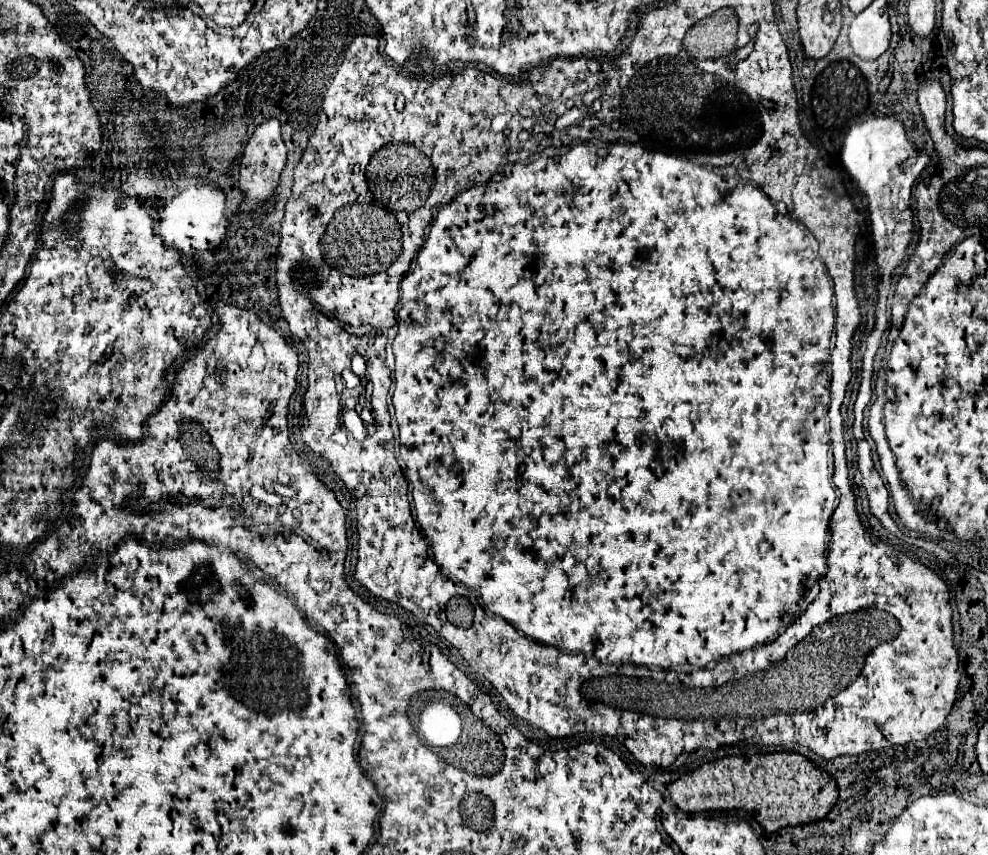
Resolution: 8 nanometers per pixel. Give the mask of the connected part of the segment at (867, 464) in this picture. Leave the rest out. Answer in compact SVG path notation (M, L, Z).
M861 438L857 442L857 464L859 464L859 472L863 476L863 486L867 490L867 498L869 498L869 508L871 514L875 518L879 518L879 522L895 536L901 534L901 528L895 524L895 520L889 516L887 512L887 504L889 504L889 492L881 480L881 476L877 474L873 460L871 460L871 446L865 442L865 438Z

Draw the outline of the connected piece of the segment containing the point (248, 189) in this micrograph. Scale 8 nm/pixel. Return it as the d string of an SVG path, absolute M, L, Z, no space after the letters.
M270 118L264 121L261 126L257 126L257 130L251 136L251 140L249 140L249 144L247 144L245 152L243 152L243 158L241 158L239 188L245 194L245 198L243 198L241 206L239 206L239 212L249 214L249 212L257 210L263 202L267 202L273 196L273 192L275 192L275 188L279 184L279 174L281 174L281 170L285 166L285 160L287 160L287 148L285 148L285 144L281 140L281 124L279 124L279 120Z

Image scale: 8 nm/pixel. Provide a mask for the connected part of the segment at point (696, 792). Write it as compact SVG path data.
M797 752L725 756L683 774L667 786L671 800L683 812L709 812L741 808L753 812L755 820L767 830L777 832L785 826L799 826L823 820L837 802L835 778L809 758Z

